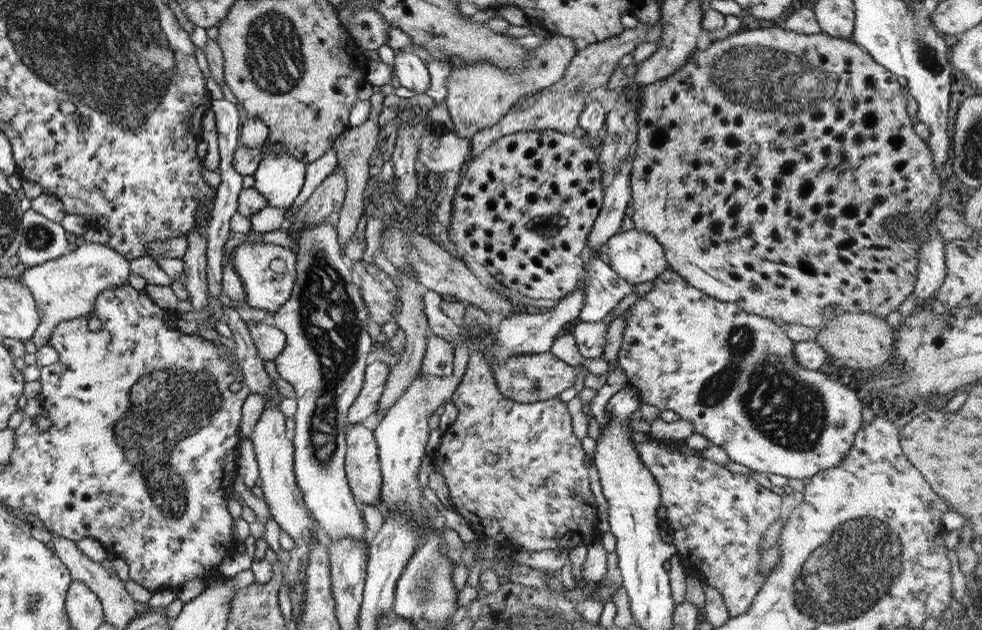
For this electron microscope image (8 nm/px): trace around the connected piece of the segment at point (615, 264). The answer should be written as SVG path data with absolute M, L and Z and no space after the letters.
M635 229L619 232L606 244L609 268L629 284L654 281L665 271L663 250L647 232Z

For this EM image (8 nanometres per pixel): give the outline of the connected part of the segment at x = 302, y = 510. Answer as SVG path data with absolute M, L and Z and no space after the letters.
M265 405L259 420L251 431L250 439L258 468L258 478L261 480L260 488L269 507L270 516L278 524L280 530L292 538L294 542L295 547L287 551L289 555L287 570L283 569L282 571L282 576L285 576L282 577L282 583L287 578L287 588L290 589L297 582L299 566L302 562L305 564L310 544L317 541L314 531L318 526L316 526L316 520L306 509L302 494L296 486L292 465L293 445L291 438L287 436L284 419L279 407Z

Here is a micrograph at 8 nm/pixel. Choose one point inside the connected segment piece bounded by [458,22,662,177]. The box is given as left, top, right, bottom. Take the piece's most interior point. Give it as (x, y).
(557, 108)

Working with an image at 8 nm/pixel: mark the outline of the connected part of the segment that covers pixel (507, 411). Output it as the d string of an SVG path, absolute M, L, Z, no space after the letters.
M470 350L468 361L463 377L455 387L450 401L457 409L457 415L454 422L447 427L441 437L439 446L435 448L435 454L432 454L434 470L440 472L445 480L445 485L449 490L449 497L452 502L453 510L469 522L472 531L478 538L493 538L495 542L507 552L514 555L520 551L541 552L542 550L569 551L575 546L587 546L593 540L596 525L596 505L593 499L593 493L589 489L587 469L583 463L583 449L581 449L580 440L578 440L571 431L571 416L566 411L565 403L559 397L549 400L521 404L507 399L507 406L503 406L503 395L496 387L496 382L492 377L492 372L479 351Z

